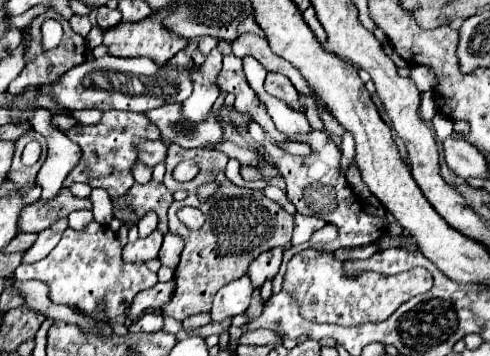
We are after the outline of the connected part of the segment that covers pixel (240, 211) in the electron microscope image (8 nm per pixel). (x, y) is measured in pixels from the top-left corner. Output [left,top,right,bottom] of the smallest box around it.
[162,166,292,322]

